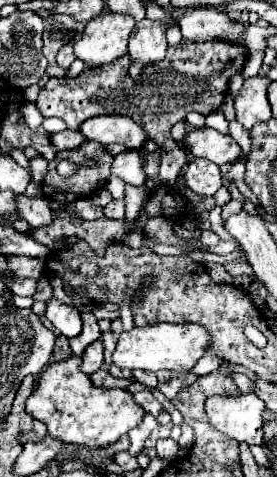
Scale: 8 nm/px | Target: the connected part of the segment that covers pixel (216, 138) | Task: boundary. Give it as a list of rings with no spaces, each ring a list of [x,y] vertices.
[[[207,126],[199,128],[199,130],[191,130],[185,138],[185,148],[193,156],[207,158],[219,166],[225,162],[237,160],[241,154],[239,144],[235,144],[229,134],[221,134]]]

